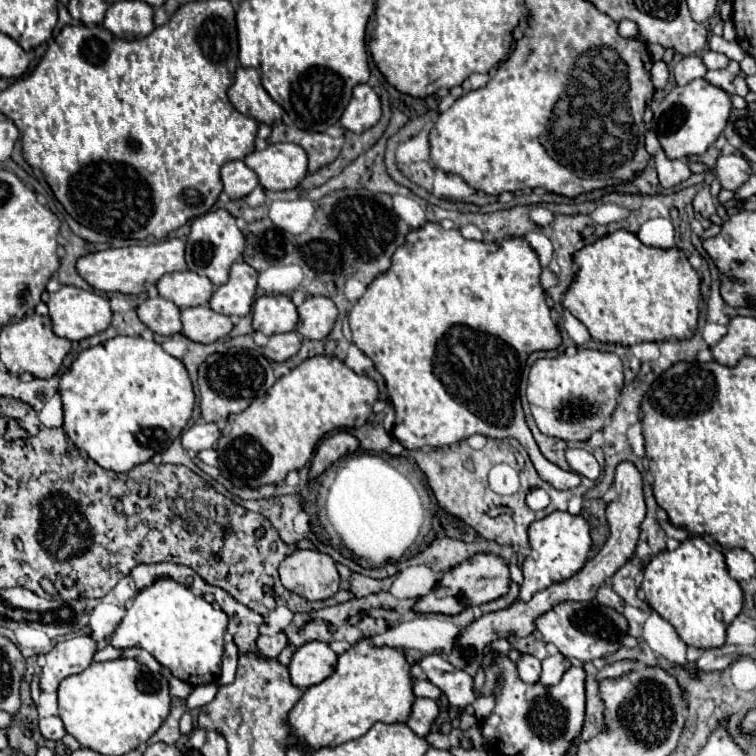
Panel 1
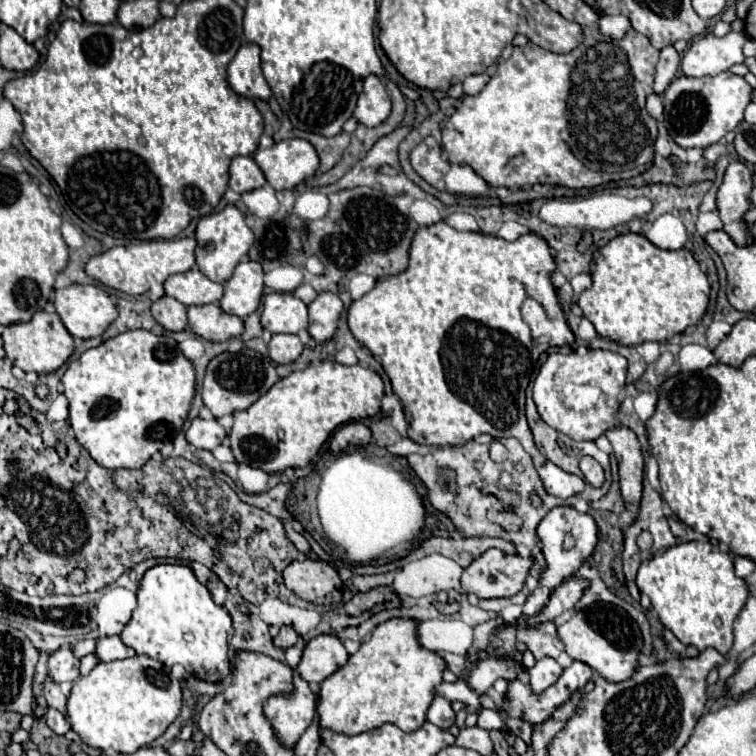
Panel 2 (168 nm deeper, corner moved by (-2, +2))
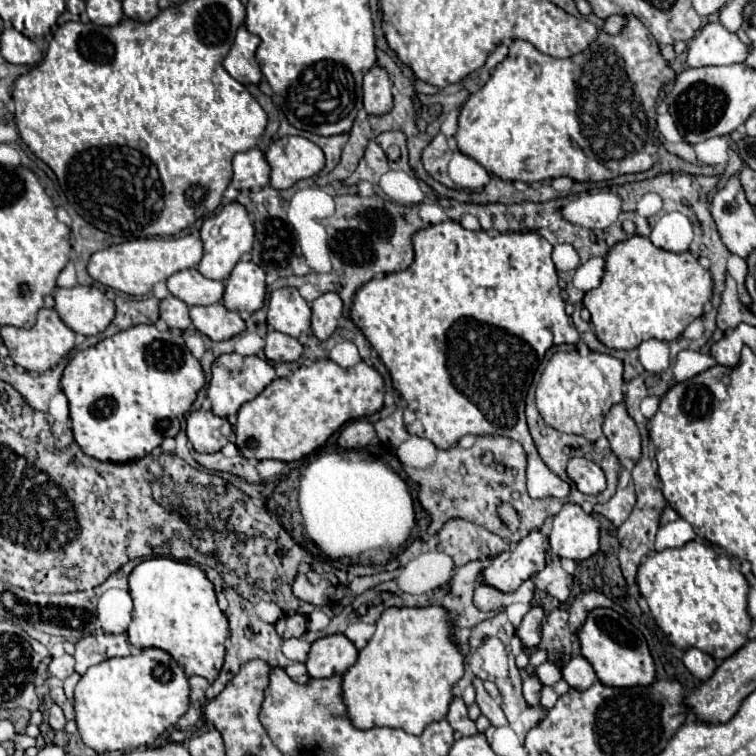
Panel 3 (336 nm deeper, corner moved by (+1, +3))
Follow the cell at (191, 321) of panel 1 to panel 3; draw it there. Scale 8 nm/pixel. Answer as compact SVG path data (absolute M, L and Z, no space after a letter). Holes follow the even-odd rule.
M223 303L207 307L191 307L193 325L213 341L225 341L245 331L245 321L239 313L227 309Z

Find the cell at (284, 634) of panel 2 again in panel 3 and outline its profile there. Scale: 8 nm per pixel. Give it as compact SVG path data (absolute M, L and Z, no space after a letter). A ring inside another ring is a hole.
M295 613L295 615L287 617L287 627L285 627L285 633L283 633L285 639L301 637L305 631L307 631L307 617L305 615Z

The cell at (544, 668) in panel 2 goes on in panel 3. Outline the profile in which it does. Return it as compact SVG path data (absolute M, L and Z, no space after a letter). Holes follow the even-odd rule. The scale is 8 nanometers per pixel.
M531 675L531 677L527 677L527 679L523 681L523 697L525 697L525 701L527 701L529 707L539 705L541 687L543 687L543 685L541 685L541 681L539 681L537 675Z

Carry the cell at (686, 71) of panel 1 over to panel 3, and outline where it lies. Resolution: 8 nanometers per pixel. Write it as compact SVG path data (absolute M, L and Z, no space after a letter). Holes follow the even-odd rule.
M719 21L707 23L687 43L689 67L743 63L747 55L749 55L749 47L737 37L737 33L727 31Z

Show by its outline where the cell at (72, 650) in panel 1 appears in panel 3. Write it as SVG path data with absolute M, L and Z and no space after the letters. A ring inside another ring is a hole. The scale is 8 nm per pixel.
M61 655L61 657L55 657L49 665L49 673L57 679L67 679L75 669L75 659L71 655Z

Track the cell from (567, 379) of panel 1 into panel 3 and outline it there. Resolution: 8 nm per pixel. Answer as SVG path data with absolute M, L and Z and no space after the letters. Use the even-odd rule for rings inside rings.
M557 351L537 385L537 409L545 423L561 433L581 435L591 443L603 435L603 419L619 401L623 401L623 363L605 353L583 357L577 351Z

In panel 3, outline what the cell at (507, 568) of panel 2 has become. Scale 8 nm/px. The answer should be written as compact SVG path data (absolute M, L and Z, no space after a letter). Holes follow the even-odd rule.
M531 531L523 537L513 551L493 557L493 565L483 569L483 583L499 591L515 591L531 575L545 569L545 535Z

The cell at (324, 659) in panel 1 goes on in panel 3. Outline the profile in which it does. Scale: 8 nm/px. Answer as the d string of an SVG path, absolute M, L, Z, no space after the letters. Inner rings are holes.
M327 635L311 645L307 671L309 677L343 675L357 661L357 647L345 635Z

